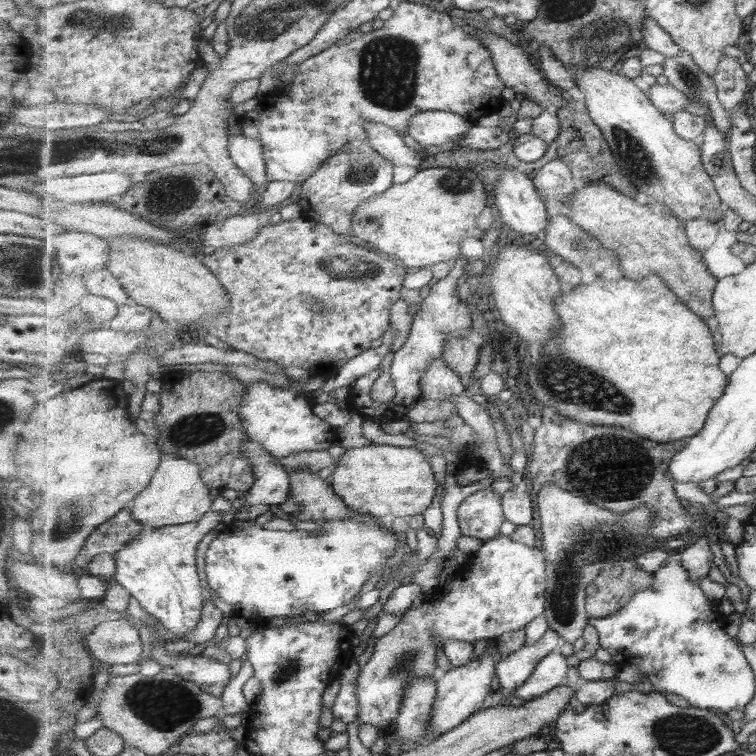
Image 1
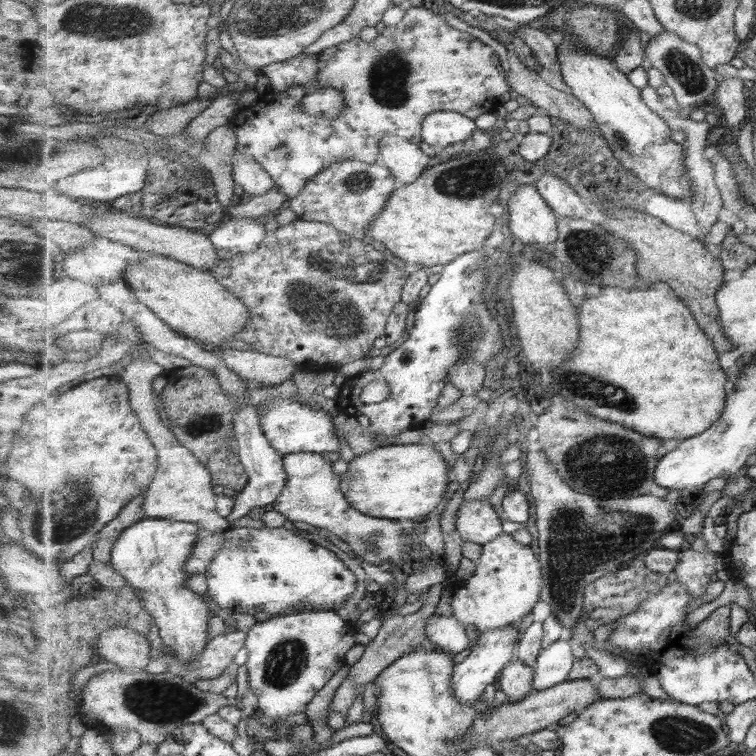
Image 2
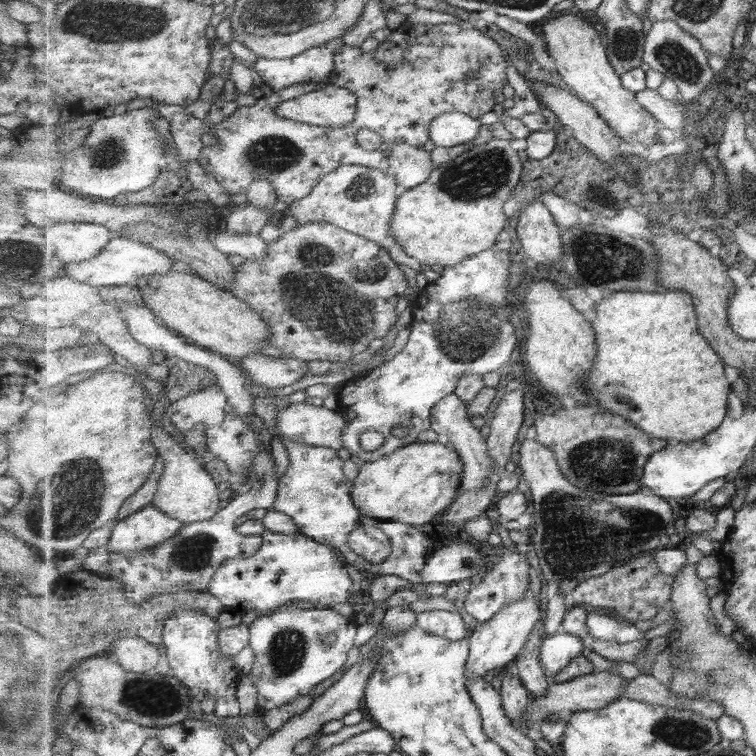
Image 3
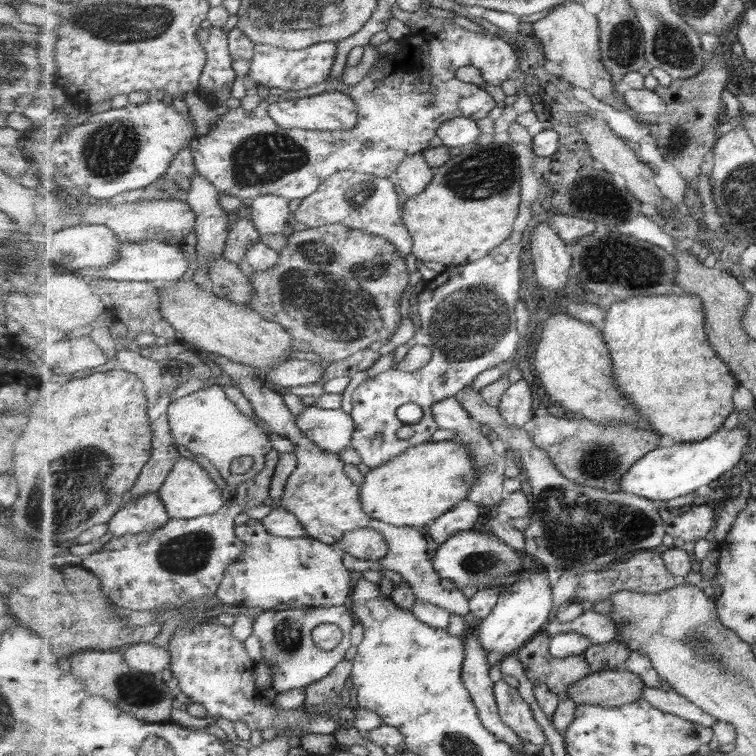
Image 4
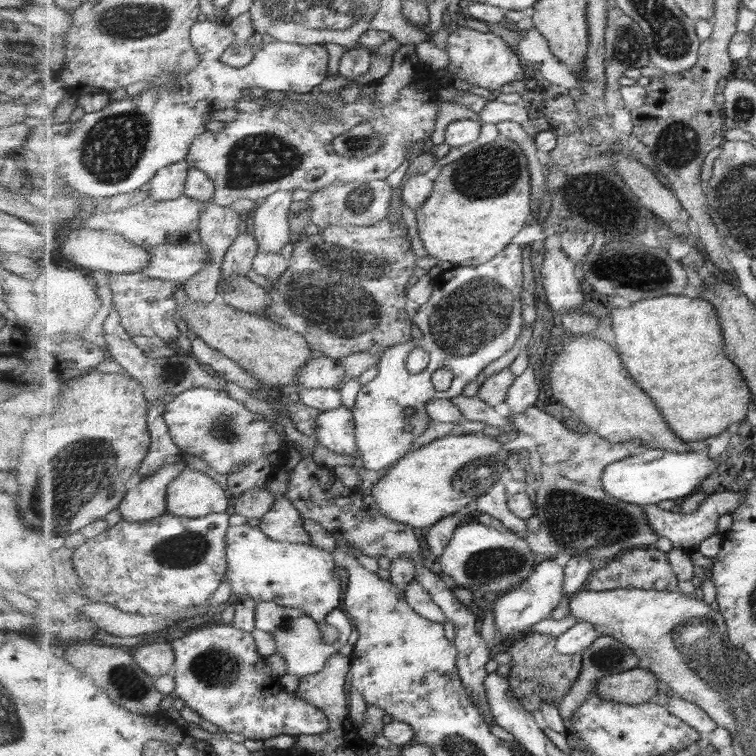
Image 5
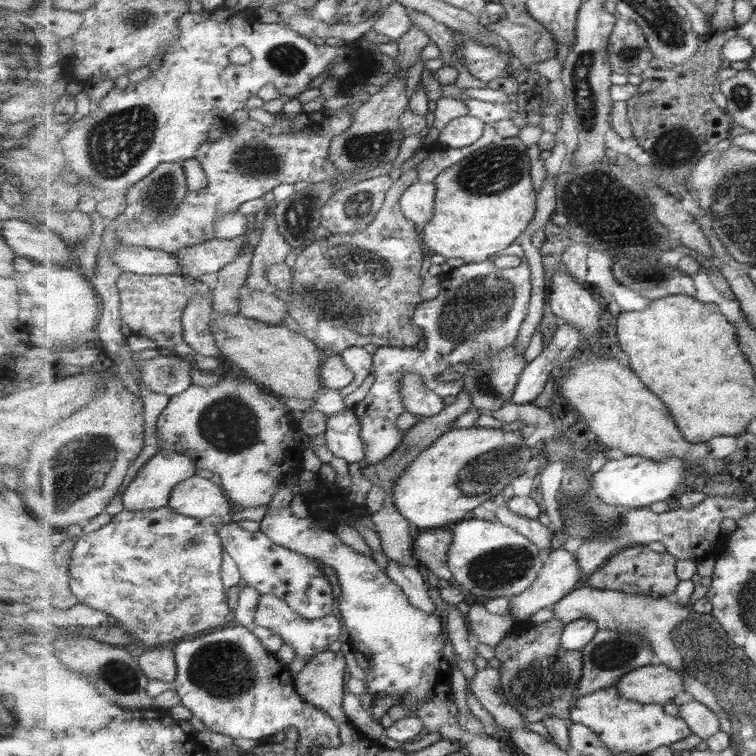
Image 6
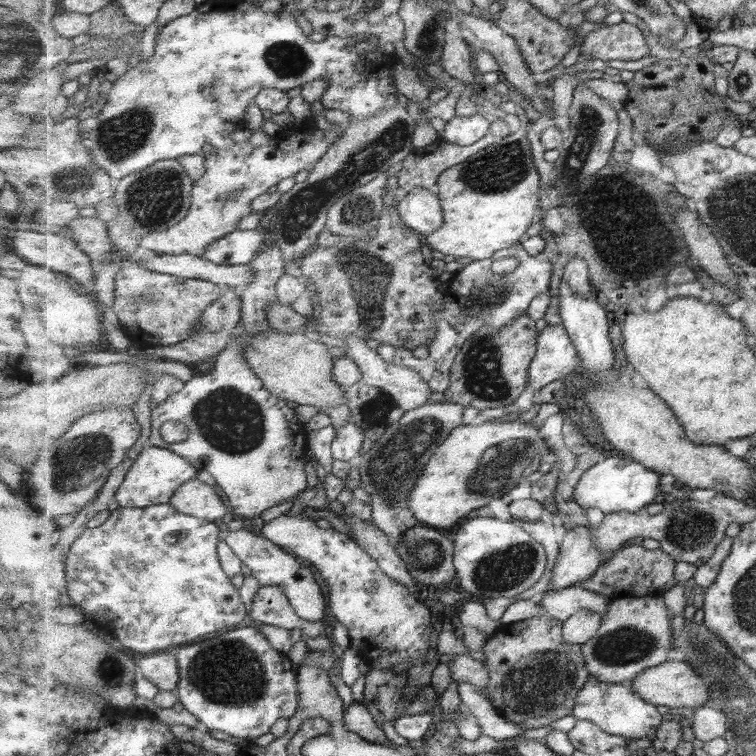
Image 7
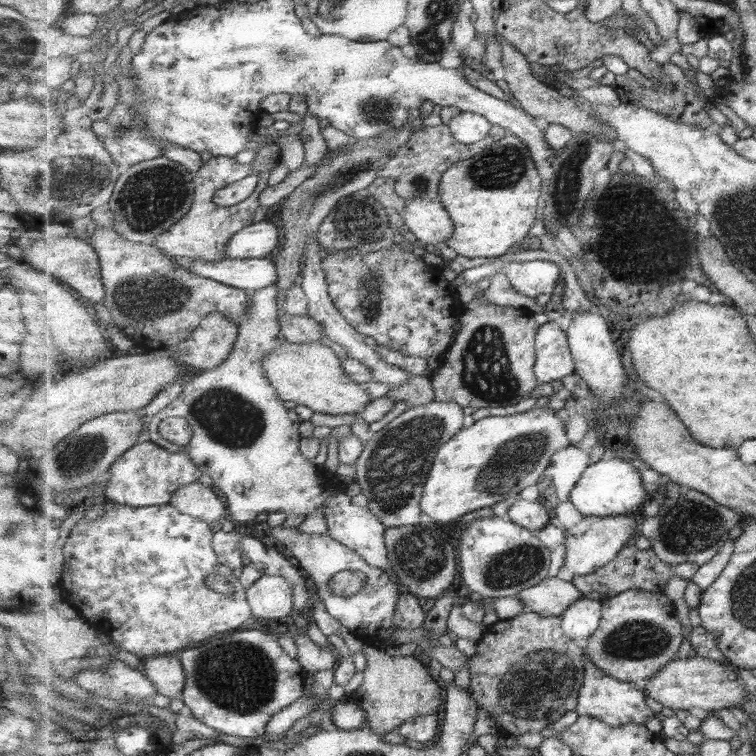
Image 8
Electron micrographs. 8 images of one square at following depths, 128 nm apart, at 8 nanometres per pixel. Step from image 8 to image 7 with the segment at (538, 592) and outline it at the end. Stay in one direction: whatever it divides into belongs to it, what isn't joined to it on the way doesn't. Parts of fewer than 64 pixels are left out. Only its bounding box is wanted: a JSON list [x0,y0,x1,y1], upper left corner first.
[539,584,612,622]

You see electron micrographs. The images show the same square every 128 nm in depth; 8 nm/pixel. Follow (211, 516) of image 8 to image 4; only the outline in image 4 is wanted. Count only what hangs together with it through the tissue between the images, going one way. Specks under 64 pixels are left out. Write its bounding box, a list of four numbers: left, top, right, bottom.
[158,456,227,520]

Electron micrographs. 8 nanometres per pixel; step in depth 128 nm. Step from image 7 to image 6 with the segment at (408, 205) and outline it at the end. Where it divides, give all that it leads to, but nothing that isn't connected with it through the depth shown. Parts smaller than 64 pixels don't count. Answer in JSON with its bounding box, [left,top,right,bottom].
[401,182,437,227]

